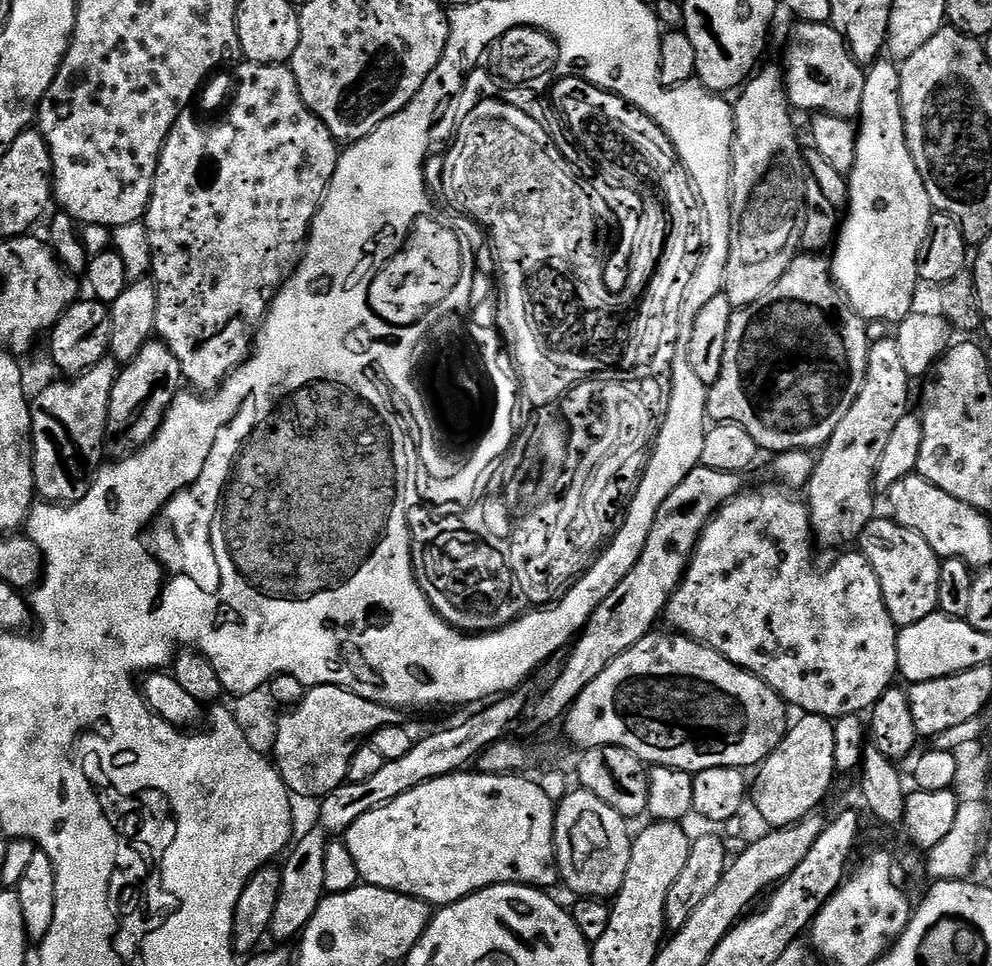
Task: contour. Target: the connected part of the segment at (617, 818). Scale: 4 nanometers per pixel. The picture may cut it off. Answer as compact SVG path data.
M583 790L569 791L556 809L556 867L560 869L560 880L577 897L595 896L612 898L620 891L626 878L626 866L630 866L630 850L633 837L628 836L629 821L618 814L602 798Z

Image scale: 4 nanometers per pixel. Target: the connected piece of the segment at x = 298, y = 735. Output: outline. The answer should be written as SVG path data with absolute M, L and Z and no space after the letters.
M333 684L308 688L303 698L291 710L285 711L277 722L274 763L289 793L296 798L323 798L338 790L338 786L347 781L350 758L354 758L361 744L378 730L401 723L400 716L399 708L370 702Z

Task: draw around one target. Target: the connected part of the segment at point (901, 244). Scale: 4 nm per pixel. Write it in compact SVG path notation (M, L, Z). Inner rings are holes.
M881 58L865 71L864 83L868 86L884 84L884 92L888 96L865 94L862 98L854 166L846 176L848 203L838 228L834 247L830 252L830 267L837 288L844 293L848 305L863 320L866 322L885 320L886 323L892 324L891 326L896 326L901 320L911 316L914 311L912 303L916 300L916 284L918 285L920 280L918 250L922 250L922 242L926 238L926 230L932 221L934 209L930 202L930 194L926 194L922 174L918 174L918 166L914 166L914 158L906 142L902 102L897 95L900 91L900 68L893 61Z

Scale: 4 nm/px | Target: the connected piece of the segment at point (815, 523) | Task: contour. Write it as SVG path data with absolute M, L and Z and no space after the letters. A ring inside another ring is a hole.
M894 338L873 339L868 346L868 365L862 390L854 406L846 410L846 418L838 422L838 430L834 430L819 453L806 485L808 517L812 523L812 535L819 547L821 544L824 548L844 550L855 545L862 530L866 530L868 523L877 515L877 493L874 491L876 471L898 422L909 415L908 384L910 377L902 363L898 342Z

